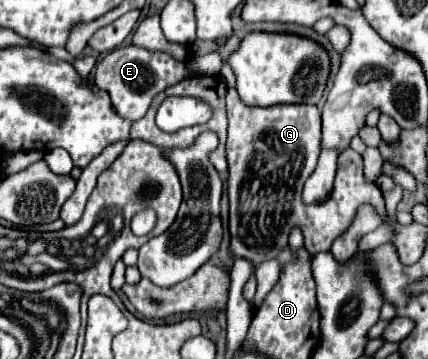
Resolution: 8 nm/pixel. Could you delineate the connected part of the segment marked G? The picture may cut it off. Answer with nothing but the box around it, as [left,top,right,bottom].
[223,80,387,300]

